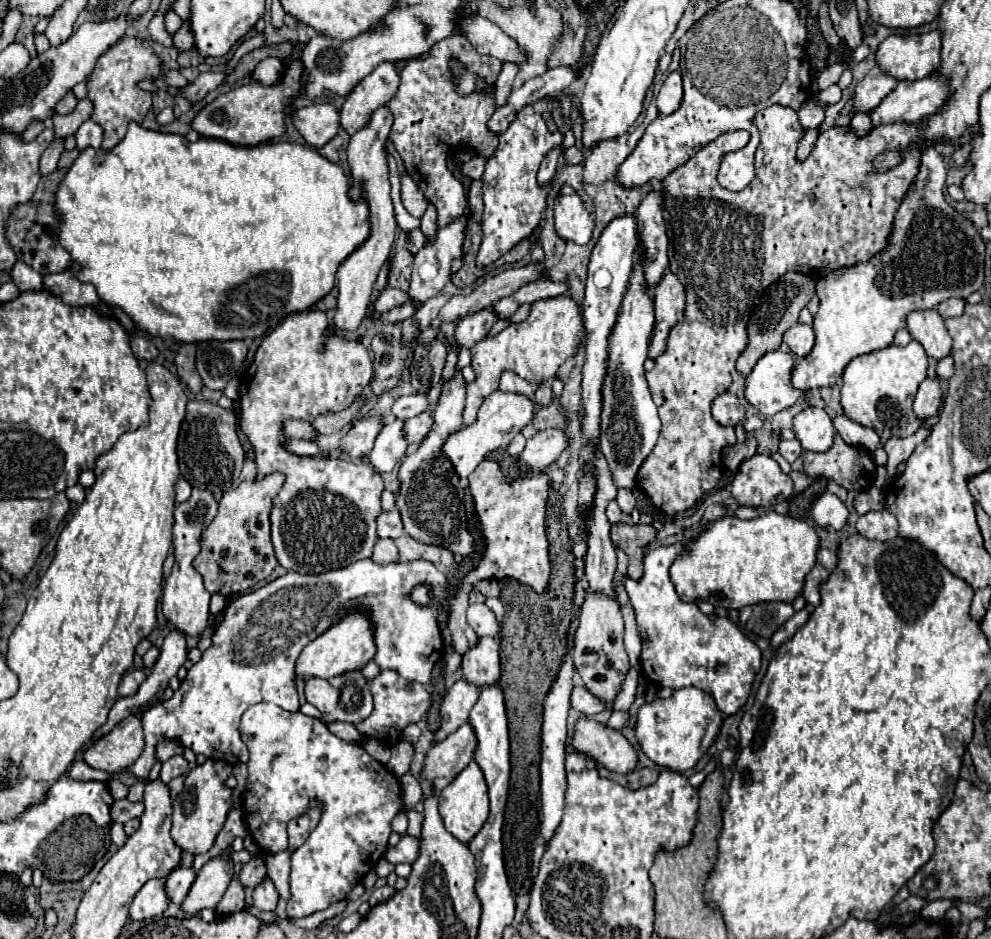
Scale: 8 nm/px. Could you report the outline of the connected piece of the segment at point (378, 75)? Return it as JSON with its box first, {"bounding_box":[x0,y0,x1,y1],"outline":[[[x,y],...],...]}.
{"bounding_box":[340,62,400,136],"outline":[[[382,62],[368,76],[364,76],[340,108],[340,126],[352,136],[370,120],[370,112],[386,106],[396,94],[400,76],[392,62]]]}

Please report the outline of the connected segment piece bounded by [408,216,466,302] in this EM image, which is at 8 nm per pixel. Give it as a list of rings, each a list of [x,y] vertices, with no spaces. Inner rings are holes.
[[[466,216],[456,218],[452,224],[440,228],[436,232],[436,238],[430,246],[424,246],[416,256],[414,256],[414,270],[412,270],[412,280],[410,280],[410,298],[426,302],[432,296],[436,296],[444,284],[450,280],[450,266],[452,260],[462,258],[462,244],[464,244],[464,230],[466,230]]]

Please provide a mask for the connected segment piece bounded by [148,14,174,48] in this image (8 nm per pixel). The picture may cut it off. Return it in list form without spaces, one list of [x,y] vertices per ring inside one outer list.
[[[164,14],[154,16],[152,22],[150,22],[150,26],[148,26],[148,30],[150,30],[150,38],[152,38],[154,42],[158,42],[158,44],[162,44],[162,46],[174,48],[172,36],[170,36],[170,34],[166,32],[166,28],[164,28]]]

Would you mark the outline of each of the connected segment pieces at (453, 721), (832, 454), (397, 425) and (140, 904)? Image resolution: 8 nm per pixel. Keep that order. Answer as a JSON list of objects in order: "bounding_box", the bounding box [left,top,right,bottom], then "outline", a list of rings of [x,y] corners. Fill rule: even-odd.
[{"bounding_box":[432,680,480,742],"outline":[[[458,680],[444,696],[442,706],[440,706],[440,728],[434,732],[432,742],[444,740],[448,734],[458,730],[466,720],[476,704],[476,698],[480,694],[478,686],[468,684],[466,680]]]},{"bounding_box":[802,434,876,490],"outline":[[[840,434],[834,436],[834,444],[824,454],[802,452],[804,474],[808,478],[826,476],[846,490],[868,490],[874,484],[876,464],[868,450],[848,446]]]},{"bounding_box":[370,420,408,472],"outline":[[[394,420],[386,426],[382,426],[380,434],[376,436],[372,454],[370,454],[370,464],[374,466],[376,472],[392,472],[396,462],[404,456],[408,442],[404,442],[402,434],[404,422]]]},{"bounding_box":[130,880,168,920],"outline":[[[148,880],[130,906],[132,920],[146,920],[160,916],[168,906],[168,896],[164,894],[164,880]]]}]

